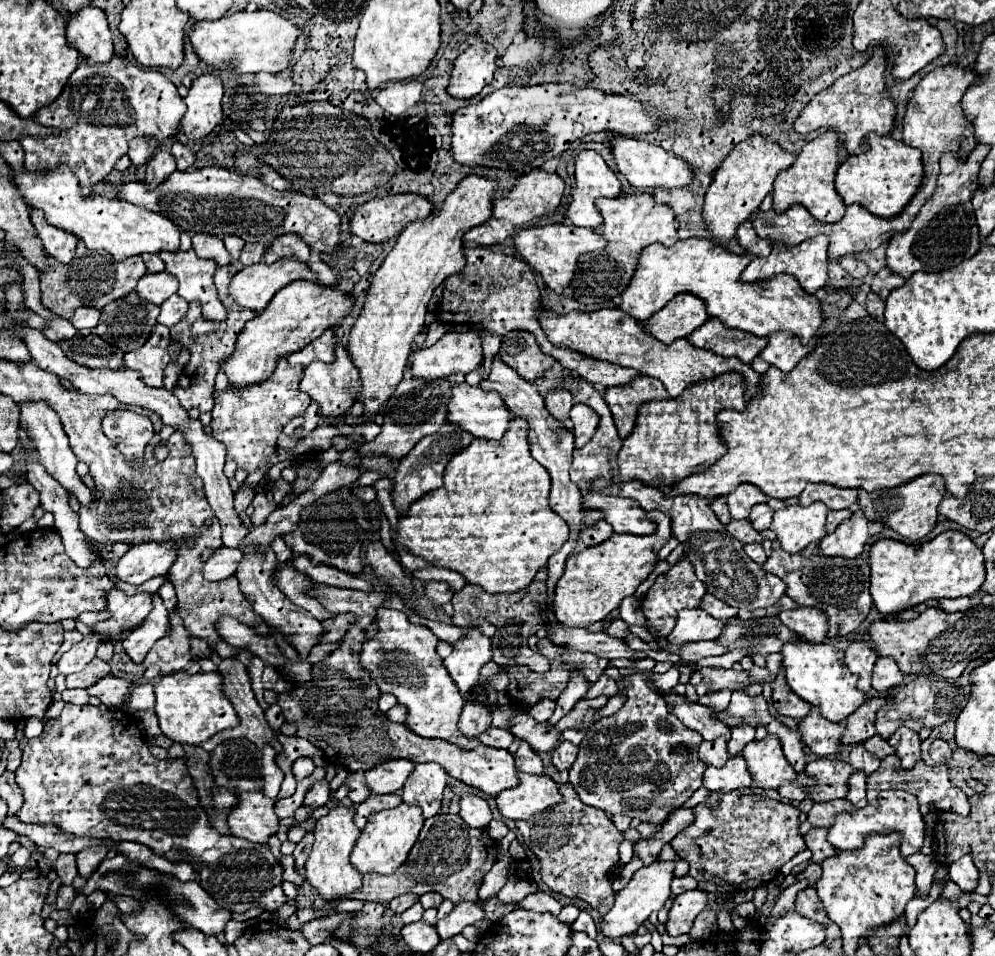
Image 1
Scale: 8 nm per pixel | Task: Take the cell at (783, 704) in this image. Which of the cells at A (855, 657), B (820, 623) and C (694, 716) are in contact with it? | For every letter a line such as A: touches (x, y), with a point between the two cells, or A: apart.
A: apart
B: apart
C: apart

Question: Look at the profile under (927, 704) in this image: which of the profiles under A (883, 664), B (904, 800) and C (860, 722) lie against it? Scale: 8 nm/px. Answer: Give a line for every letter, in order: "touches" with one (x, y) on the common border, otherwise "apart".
A: touches (898, 686)
B: apart
C: touches (878, 710)

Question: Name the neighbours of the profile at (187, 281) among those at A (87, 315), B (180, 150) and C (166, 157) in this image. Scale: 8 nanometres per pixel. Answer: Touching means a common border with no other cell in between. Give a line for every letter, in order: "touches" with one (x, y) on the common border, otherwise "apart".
A: apart
B: apart
C: apart

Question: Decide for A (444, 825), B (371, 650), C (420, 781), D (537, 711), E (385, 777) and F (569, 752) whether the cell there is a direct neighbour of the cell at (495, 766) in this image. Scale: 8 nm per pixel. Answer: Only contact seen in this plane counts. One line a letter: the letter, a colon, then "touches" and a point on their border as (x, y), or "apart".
A: apart
B: touches (439, 738)
C: touches (436, 763)
D: apart
E: touches (391, 759)
F: apart

